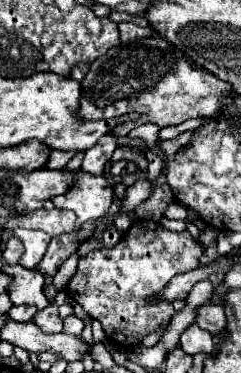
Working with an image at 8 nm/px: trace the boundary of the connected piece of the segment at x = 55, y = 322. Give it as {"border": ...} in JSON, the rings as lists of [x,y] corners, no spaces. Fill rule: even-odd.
{"border":[[[62,291],[57,294],[55,301],[45,310],[39,310],[33,318],[33,322],[45,330],[45,332],[61,332],[63,330],[63,320],[59,318],[58,309],[61,305],[69,303],[69,296]]]}

